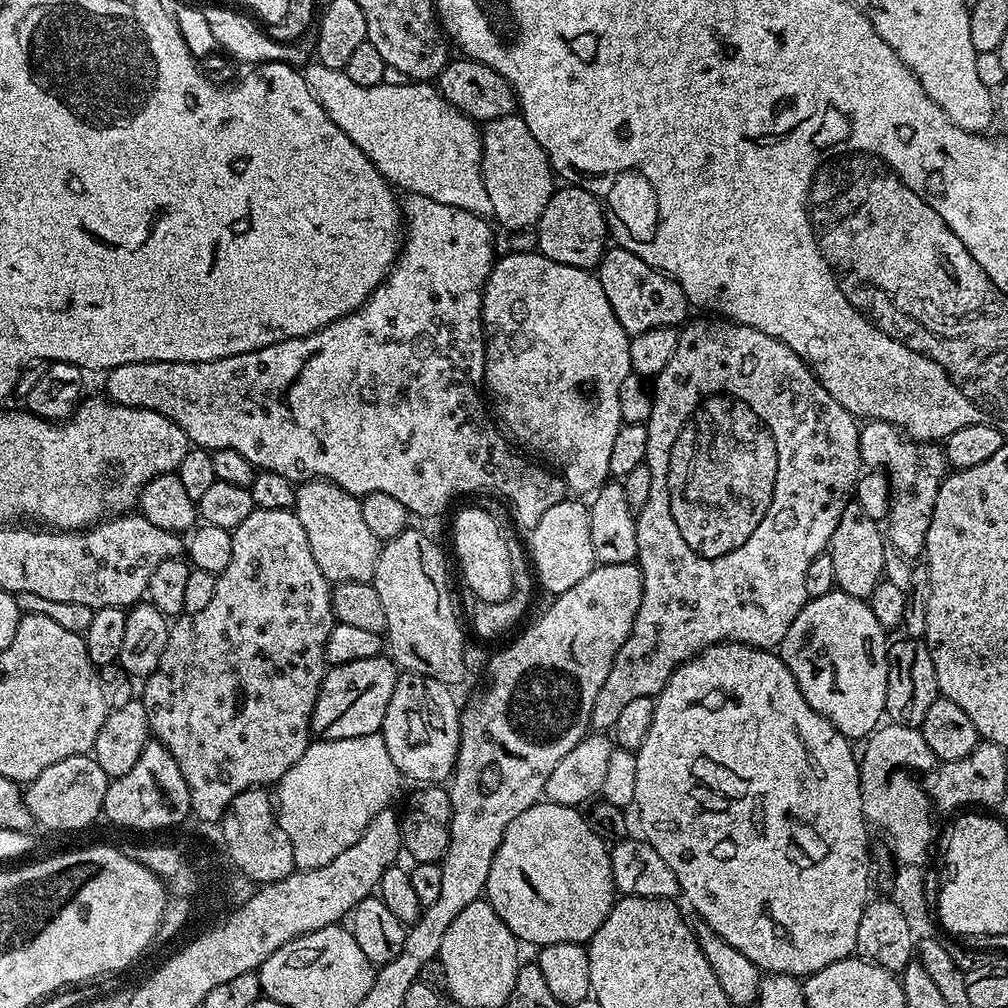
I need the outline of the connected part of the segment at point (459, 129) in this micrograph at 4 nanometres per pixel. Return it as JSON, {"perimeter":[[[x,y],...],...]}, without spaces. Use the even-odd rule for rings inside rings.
{"perimeter":[[[309,62],[305,64],[302,71],[306,86],[314,94],[314,98],[320,103],[322,110],[326,110],[330,122],[334,122],[334,126],[338,126],[338,130],[342,130],[342,134],[346,134],[346,138],[350,138],[350,142],[354,142],[354,146],[358,146],[358,150],[362,150],[362,154],[366,154],[366,158],[370,158],[370,162],[388,179],[389,184],[395,186],[397,189],[405,188],[403,191],[408,194],[417,192],[426,198],[434,198],[434,202],[446,202],[446,206],[458,206],[458,210],[466,210],[475,216],[485,218],[492,216],[490,197],[486,195],[486,186],[482,178],[481,129],[478,127],[477,121],[471,120],[469,116],[459,112],[459,110],[442,95],[439,87],[433,86],[428,82],[401,82],[398,84],[385,82],[378,86],[363,88],[362,86],[357,86],[355,82],[350,82],[350,78],[342,70],[331,68],[319,62]]]}

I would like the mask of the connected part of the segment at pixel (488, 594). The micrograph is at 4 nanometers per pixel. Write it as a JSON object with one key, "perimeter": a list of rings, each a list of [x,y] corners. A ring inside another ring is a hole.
{"perimeter":[[[483,506],[464,508],[452,520],[452,548],[464,575],[464,584],[476,595],[479,602],[502,602],[512,593],[510,574],[510,550],[506,550],[506,538],[502,538],[494,518],[486,514]]]}

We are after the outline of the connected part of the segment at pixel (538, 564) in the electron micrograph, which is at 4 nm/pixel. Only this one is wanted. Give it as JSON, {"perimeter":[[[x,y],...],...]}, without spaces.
{"perimeter":[[[565,498],[558,506],[550,506],[538,526],[530,529],[530,564],[534,569],[535,579],[551,594],[559,594],[570,590],[570,586],[578,586],[586,574],[596,567],[594,546],[590,543],[589,505],[580,498]]]}

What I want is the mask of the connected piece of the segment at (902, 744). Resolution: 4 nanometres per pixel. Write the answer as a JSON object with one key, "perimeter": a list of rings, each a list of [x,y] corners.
{"perimeter":[[[891,722],[877,728],[867,737],[864,746],[864,756],[862,752],[858,760],[864,819],[873,829],[881,828],[888,835],[888,844],[897,861],[923,865],[932,844],[932,824],[926,820],[925,813],[910,807],[914,798],[912,792],[905,789],[905,783],[900,776],[895,776],[892,769],[896,764],[915,765],[927,773],[937,767],[936,755],[930,746],[926,746],[926,738],[922,738],[919,728],[907,728]]]}

